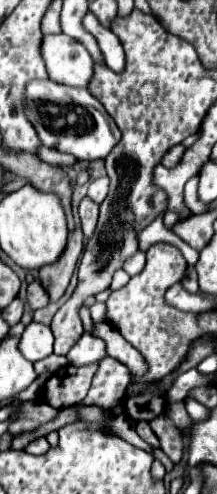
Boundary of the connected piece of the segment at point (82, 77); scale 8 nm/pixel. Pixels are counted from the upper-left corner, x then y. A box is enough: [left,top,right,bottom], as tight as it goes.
[42,35,94,87]

